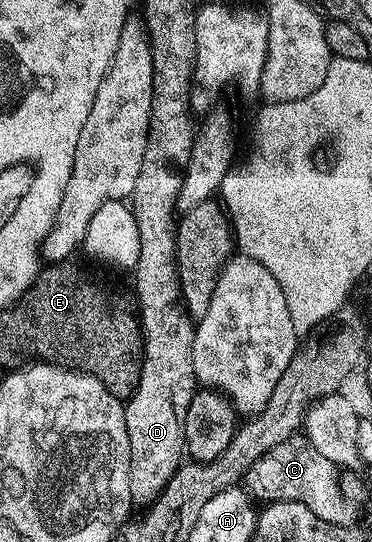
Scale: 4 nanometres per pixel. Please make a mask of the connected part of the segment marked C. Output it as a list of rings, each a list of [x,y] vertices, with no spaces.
[[[299,433],[288,437],[288,441],[280,441],[248,469],[244,480],[245,490],[249,491],[255,500],[263,504],[292,501],[312,509],[320,521],[328,521],[332,525],[351,526],[355,522],[355,504],[344,501],[338,485],[339,468],[334,466],[305,434]]]

